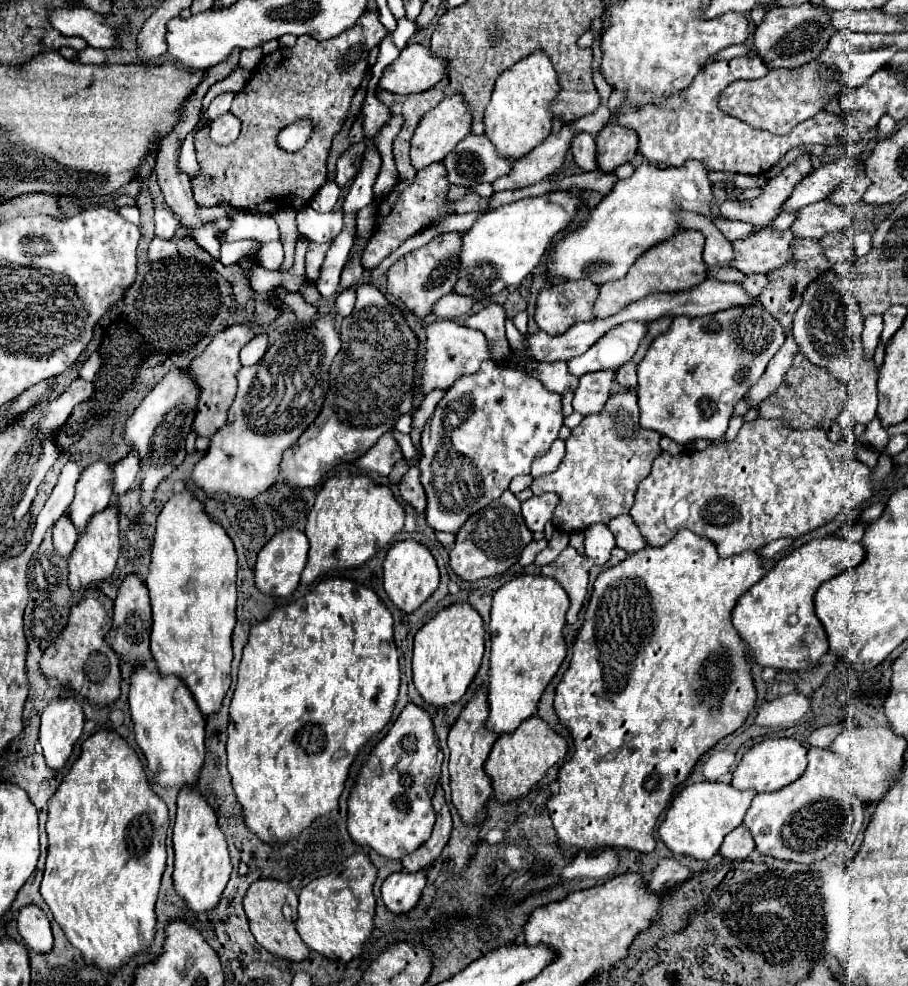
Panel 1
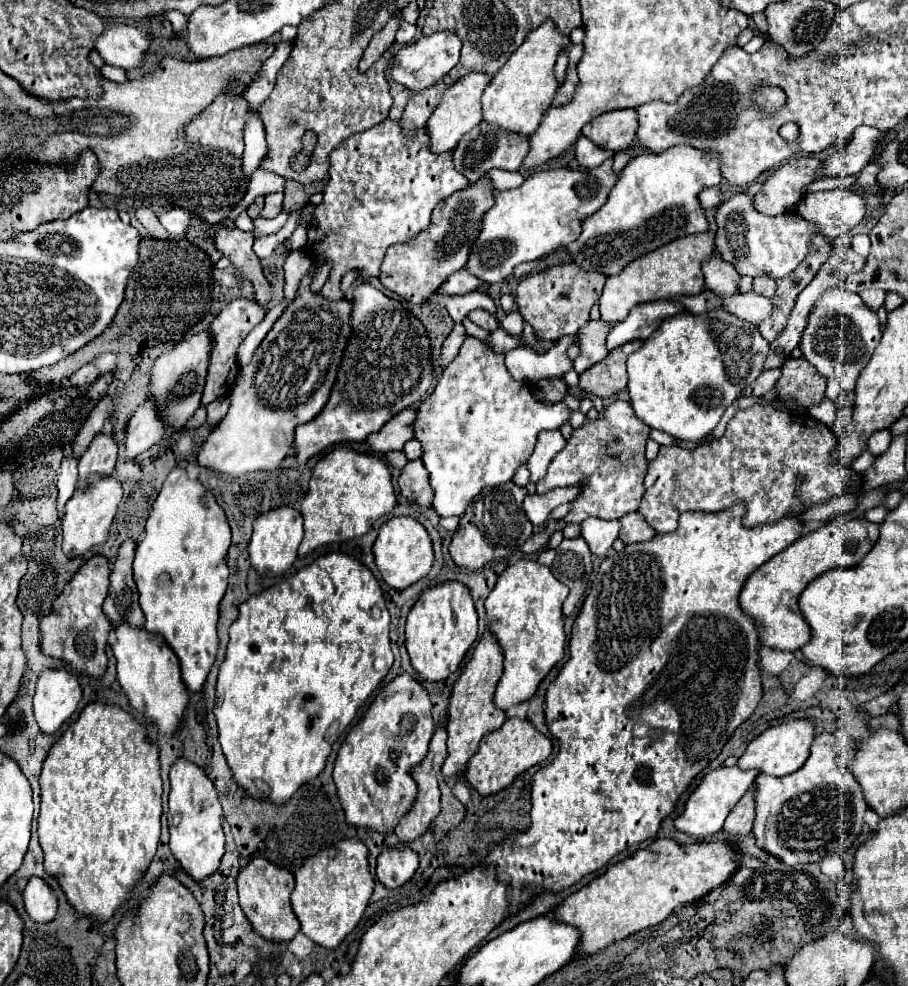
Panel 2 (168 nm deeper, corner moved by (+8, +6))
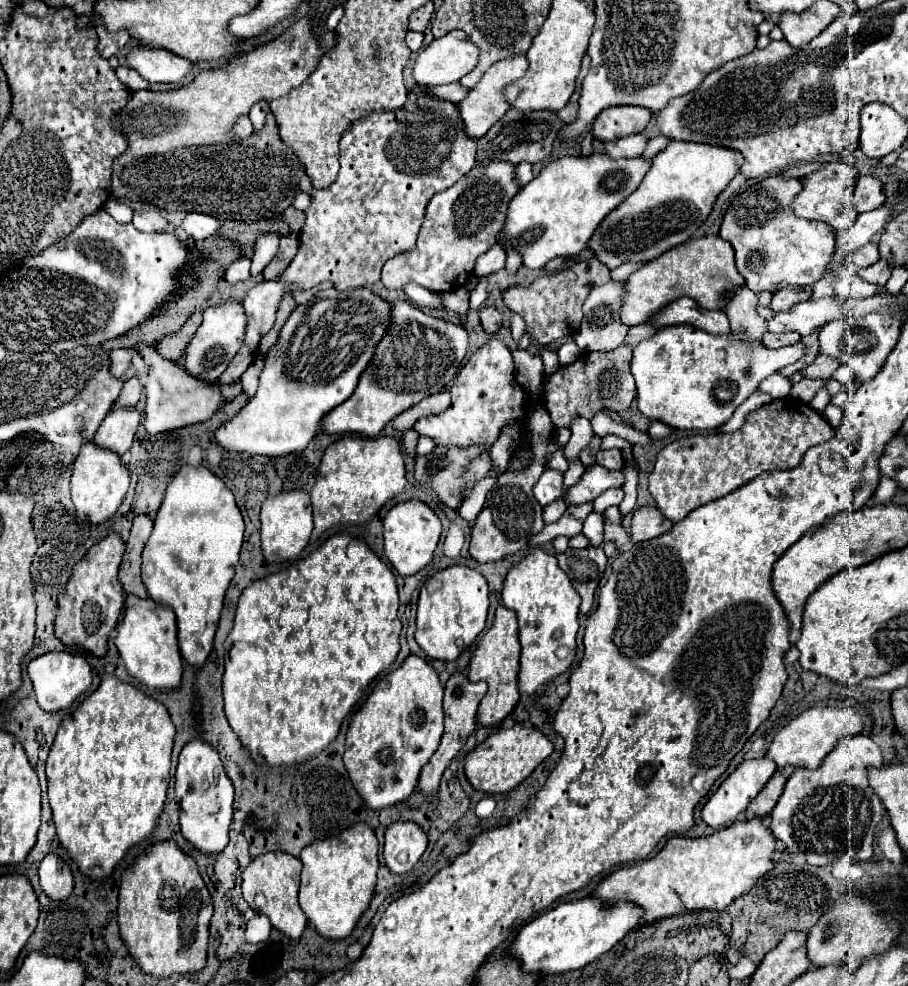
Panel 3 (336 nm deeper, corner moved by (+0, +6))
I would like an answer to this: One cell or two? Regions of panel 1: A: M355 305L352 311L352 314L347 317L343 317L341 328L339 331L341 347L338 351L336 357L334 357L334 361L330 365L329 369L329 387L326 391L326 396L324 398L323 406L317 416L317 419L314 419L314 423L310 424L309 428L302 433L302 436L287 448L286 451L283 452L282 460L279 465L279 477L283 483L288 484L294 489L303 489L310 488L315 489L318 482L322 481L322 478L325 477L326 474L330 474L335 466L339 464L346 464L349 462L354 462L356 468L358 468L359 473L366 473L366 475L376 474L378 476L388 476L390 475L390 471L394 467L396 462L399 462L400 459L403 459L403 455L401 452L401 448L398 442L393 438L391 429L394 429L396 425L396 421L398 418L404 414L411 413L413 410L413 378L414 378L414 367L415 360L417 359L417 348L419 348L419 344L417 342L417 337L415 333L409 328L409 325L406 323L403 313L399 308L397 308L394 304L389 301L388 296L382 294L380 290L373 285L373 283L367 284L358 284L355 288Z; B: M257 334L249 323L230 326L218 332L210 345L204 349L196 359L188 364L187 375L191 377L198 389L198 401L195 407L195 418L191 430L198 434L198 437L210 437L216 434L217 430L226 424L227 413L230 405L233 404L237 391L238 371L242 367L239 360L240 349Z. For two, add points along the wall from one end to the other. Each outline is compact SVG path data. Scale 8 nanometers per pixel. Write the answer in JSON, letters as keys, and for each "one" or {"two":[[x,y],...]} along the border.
{"A":{"two":[[390,431],[387,431],[363,455],[353,461]]},"B":"one"}

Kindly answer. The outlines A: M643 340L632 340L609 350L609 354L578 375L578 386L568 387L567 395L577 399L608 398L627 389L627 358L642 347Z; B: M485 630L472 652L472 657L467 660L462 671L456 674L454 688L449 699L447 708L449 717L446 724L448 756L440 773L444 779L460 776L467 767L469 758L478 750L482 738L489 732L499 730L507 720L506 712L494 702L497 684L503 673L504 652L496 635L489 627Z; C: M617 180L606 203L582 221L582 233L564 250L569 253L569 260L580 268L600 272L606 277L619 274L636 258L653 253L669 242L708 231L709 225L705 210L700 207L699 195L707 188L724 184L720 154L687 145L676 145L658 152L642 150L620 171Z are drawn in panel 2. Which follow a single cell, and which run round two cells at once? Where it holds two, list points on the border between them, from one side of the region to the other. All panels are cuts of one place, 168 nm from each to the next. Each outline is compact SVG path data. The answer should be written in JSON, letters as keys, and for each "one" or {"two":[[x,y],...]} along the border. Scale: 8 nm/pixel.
{"A":"one","B":"one","C":"one"}

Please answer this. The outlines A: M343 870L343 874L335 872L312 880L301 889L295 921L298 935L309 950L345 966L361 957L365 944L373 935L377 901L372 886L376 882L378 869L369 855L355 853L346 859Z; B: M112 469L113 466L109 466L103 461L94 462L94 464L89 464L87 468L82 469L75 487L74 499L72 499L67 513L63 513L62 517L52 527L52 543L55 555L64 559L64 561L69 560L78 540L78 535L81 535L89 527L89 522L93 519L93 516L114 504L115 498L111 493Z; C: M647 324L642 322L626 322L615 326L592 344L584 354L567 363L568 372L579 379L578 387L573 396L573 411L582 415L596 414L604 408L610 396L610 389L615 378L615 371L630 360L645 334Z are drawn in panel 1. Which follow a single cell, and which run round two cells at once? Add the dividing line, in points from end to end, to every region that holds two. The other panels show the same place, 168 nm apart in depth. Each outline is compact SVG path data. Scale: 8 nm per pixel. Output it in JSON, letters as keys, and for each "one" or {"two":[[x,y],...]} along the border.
{"A":"one","B":{"two":[[67,513],[66,517],[79,534]]},"C":{"two":[[614,371],[612,369],[591,371],[585,373],[579,379]]}}

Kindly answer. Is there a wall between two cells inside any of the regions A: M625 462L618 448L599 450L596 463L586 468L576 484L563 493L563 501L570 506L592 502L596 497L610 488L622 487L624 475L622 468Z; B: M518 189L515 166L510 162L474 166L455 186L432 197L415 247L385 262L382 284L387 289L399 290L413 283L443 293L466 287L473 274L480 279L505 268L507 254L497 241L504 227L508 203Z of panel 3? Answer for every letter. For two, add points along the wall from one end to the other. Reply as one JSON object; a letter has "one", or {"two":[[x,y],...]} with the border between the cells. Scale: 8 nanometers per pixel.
{"A":{"two":[[596,463],[606,468],[621,470]]},"B":{"two":[[497,243],[494,243],[475,260],[472,269],[473,273]]}}

